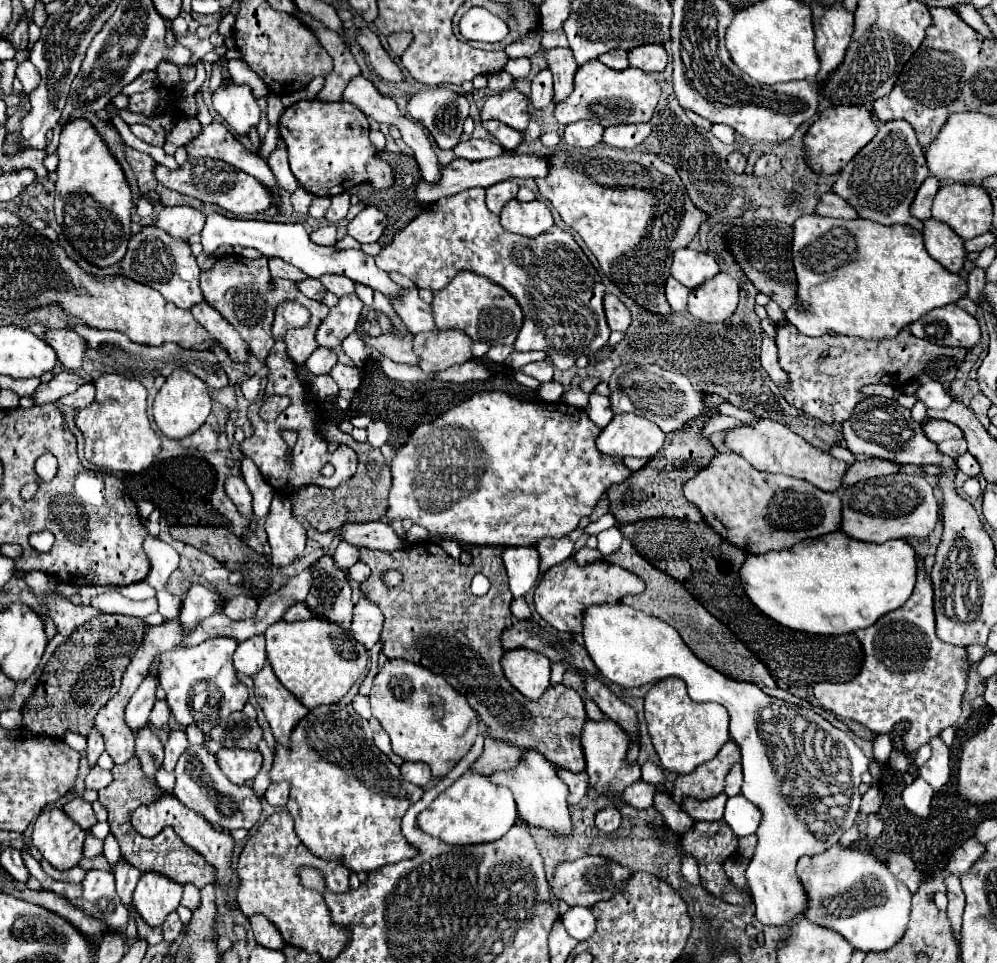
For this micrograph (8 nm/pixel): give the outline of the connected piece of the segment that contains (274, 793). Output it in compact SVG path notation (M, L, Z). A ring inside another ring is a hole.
M270 783L264 797L274 807L286 807L288 797L290 797L290 785L288 783Z

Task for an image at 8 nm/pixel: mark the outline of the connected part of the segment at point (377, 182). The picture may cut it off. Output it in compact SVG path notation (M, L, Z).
M318 99L298 101L282 113L278 129L286 143L294 177L312 195L334 197L362 181L372 183L376 189L386 189L392 185L390 165L378 161L376 149L368 139L368 119L352 103L324 103Z

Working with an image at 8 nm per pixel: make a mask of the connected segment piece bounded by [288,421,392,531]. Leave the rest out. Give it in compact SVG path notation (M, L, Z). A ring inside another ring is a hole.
M320 421L320 425L328 425L326 439L336 441L336 443L344 443L358 453L358 471L354 473L354 477L350 477L346 483L342 483L334 489L320 489L316 485L308 485L308 487L300 487L298 491L294 491L294 495L288 497L292 501L294 515L302 523L310 523L310 527L314 527L318 531L330 531L330 529L336 531L344 523L366 523L366 521L382 519L388 509L388 491L392 485L390 467L388 467L384 455L380 453L380 449L372 447L370 443L354 441L352 435L342 433L332 423Z

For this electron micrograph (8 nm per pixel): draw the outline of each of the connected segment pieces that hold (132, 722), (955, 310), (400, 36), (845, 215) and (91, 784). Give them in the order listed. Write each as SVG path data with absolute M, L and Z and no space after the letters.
M146 675L144 683L138 687L138 691L132 695L130 703L126 705L126 715L124 721L130 731L140 731L148 723L150 709L156 699L156 689L158 689L158 675Z
M954 303L928 311L924 317L910 325L910 331L916 337L946 347L972 349L976 343L980 343L978 321Z
M394 33L394 35L388 35L388 45L390 45L390 49L396 55L402 55L406 51L406 47L410 45L410 41L412 41L412 35L410 33Z
M826 193L818 203L818 215L822 217L838 217L838 219L860 219L856 211L838 195Z
M98 765L92 767L92 771L88 773L86 777L86 789L94 789L94 791L100 791L104 787L108 787L112 783L112 773L110 771L104 771L100 769Z

